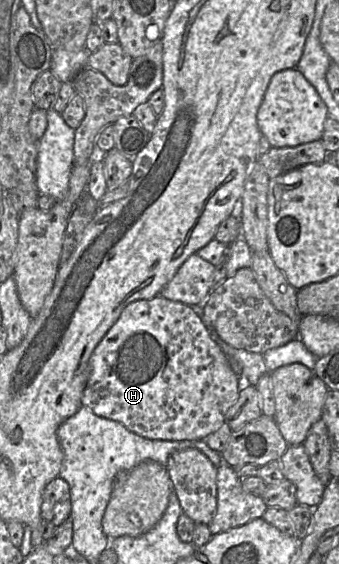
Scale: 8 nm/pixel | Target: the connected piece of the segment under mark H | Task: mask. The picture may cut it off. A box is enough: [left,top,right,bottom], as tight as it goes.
[81,295,240,441]

